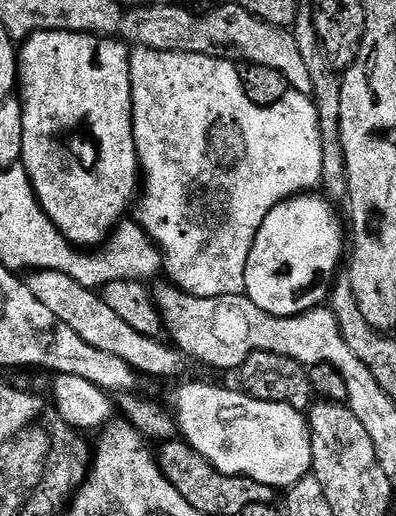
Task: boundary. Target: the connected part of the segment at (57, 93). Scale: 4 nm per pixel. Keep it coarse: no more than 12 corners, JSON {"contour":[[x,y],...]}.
{"contour":[[104,38],[19,47],[20,166],[74,247],[143,183],[129,60]]}

